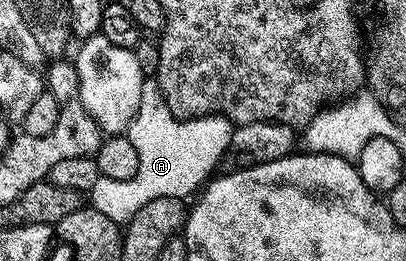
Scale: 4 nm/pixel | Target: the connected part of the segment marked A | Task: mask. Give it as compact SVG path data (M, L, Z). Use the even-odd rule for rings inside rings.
M146 80L139 99L139 111L127 130L131 143L135 143L135 151L139 151L139 175L126 181L100 177L95 187L88 191L88 204L103 211L107 219L124 226L135 211L151 203L151 199L192 198L214 176L213 168L224 159L225 153L227 157L234 128L232 121L220 115L188 119L175 116L167 107L156 80Z

